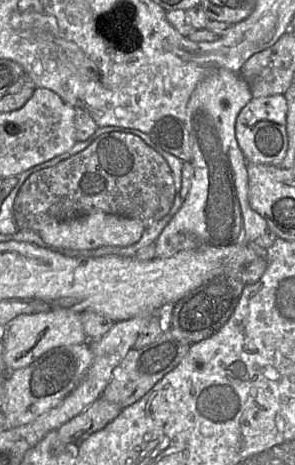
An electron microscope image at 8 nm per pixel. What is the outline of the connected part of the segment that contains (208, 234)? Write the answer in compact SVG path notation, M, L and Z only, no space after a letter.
M214 68L199 82L186 106L186 128L190 135L192 158L191 164L193 166L193 176L191 186L179 210L172 216L168 224L160 233L156 242L155 258L169 258L181 251L198 250L202 247L227 247L231 245L246 245L253 244L254 241L260 237L268 229L265 219L254 211L248 200L248 172L247 160L238 145L235 135L235 124L238 114L241 109L252 99L252 94L247 82L242 78L240 73L233 72L225 68Z

